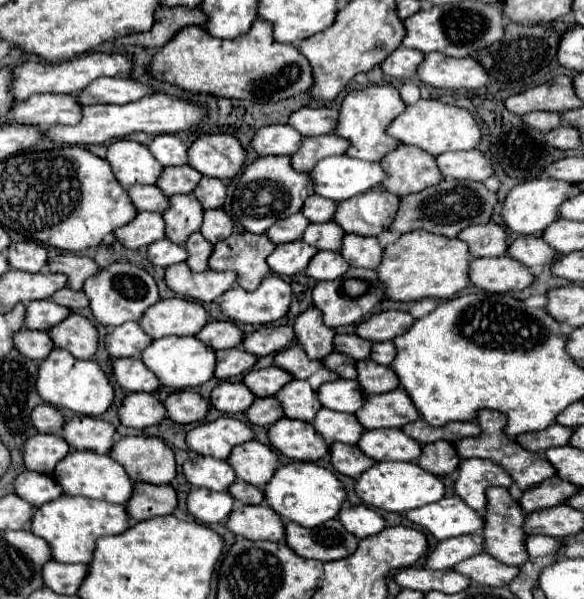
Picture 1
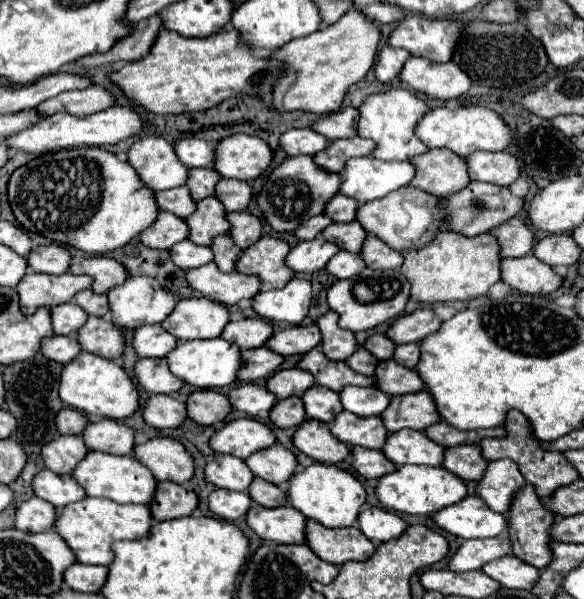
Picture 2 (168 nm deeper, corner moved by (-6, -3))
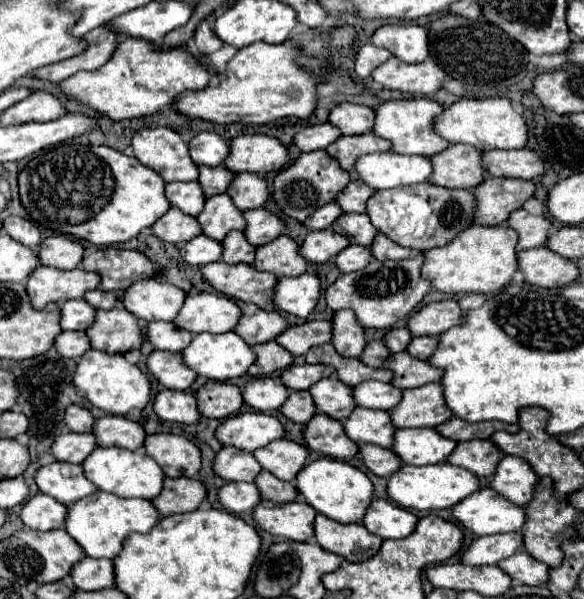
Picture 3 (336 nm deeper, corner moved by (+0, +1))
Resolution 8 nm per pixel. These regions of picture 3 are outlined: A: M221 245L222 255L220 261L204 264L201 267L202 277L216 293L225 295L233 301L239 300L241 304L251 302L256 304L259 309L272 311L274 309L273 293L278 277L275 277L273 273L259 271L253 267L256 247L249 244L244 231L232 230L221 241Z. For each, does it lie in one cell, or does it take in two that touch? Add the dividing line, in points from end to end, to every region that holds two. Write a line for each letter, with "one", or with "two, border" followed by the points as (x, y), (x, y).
A: two, border (219, 261), (230, 264), (244, 262), (251, 265)

